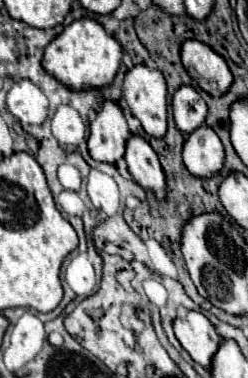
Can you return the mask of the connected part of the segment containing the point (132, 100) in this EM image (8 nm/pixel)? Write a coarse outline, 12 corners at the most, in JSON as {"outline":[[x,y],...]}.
{"outline":[[135,65],[123,99],[151,137],[167,133],[167,85]]}

